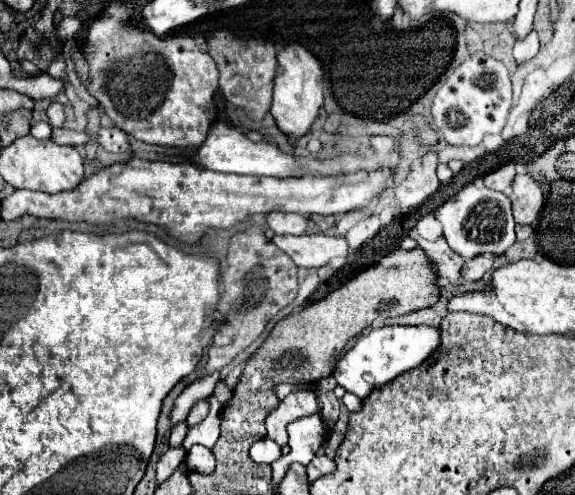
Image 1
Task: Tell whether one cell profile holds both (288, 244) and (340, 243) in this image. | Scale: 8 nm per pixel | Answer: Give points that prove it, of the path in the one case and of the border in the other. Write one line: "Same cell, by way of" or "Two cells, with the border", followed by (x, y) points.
Same cell, by way of (314, 241)

